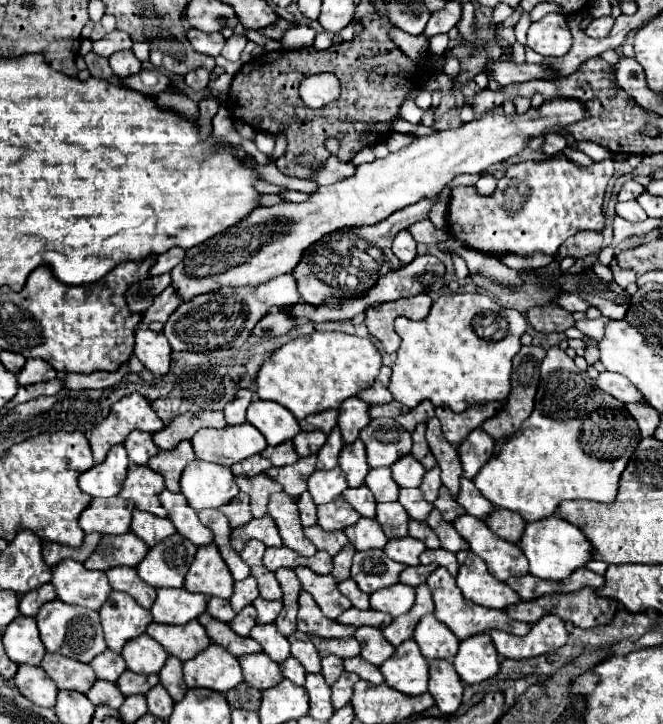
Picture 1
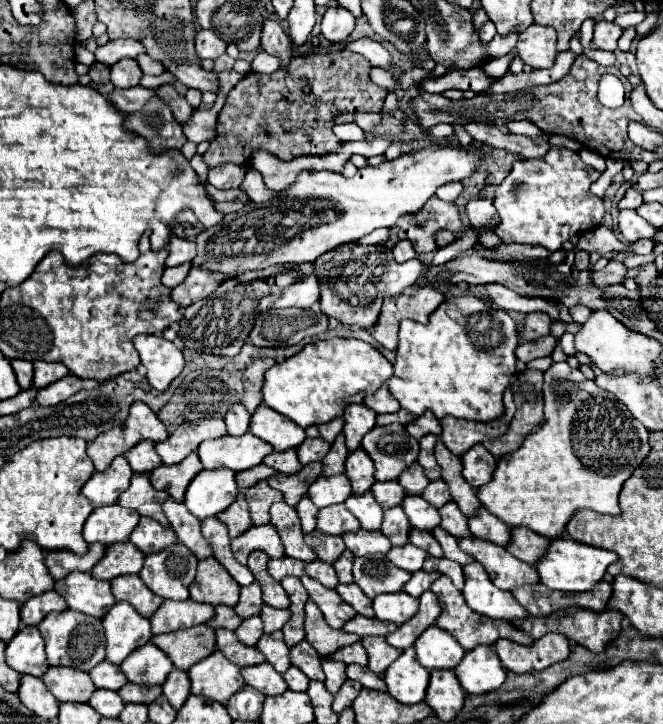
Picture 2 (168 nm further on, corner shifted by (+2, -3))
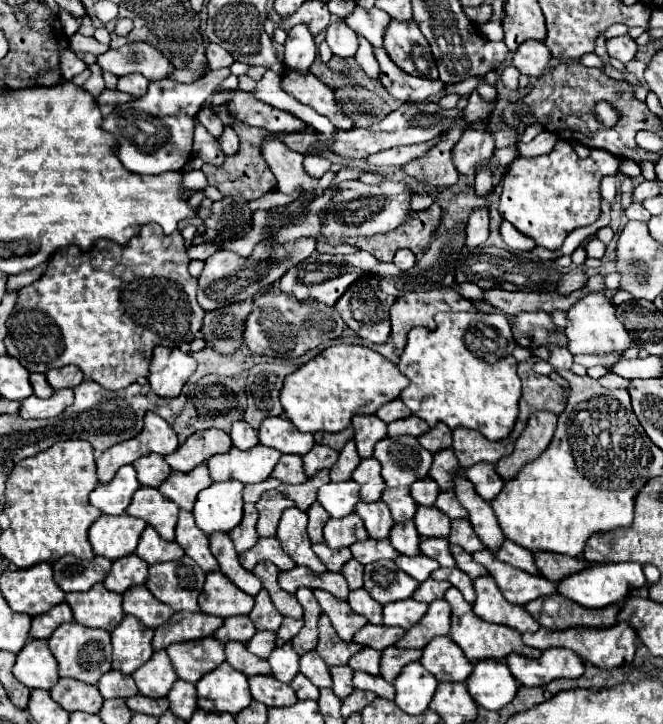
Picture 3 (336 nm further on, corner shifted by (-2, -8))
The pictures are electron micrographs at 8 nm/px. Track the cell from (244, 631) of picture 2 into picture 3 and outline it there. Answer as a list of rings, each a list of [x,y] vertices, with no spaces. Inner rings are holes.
[[[257,631],[253,635],[253,639],[247,643],[247,649],[257,655],[257,657],[263,657],[267,659],[269,653],[273,651],[275,647],[275,633],[273,631]]]

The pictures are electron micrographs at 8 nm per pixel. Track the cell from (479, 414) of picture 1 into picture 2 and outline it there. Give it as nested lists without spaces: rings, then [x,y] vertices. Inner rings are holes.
[[[510,384],[505,390],[505,416],[501,416],[501,420],[481,424],[473,420],[467,422],[447,416],[441,420],[441,428],[443,428],[441,440],[455,456],[463,456],[475,444],[503,436],[509,428],[509,422],[513,420],[513,414],[515,414],[515,402],[513,402],[512,384]]]

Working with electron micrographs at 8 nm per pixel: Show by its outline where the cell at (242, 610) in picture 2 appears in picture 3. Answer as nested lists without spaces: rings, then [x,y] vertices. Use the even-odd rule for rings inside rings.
[[[261,589],[255,597],[255,607],[249,613],[249,619],[253,621],[253,625],[257,629],[269,629],[269,631],[277,631],[283,617],[277,613],[277,609],[273,607],[269,593],[265,589]]]

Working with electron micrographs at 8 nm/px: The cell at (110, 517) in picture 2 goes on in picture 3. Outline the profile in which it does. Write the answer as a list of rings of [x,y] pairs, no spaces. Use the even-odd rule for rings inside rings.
[[[101,515],[89,529],[89,541],[95,555],[107,559],[119,559],[135,551],[141,531],[145,529],[143,519],[133,519],[131,515]]]

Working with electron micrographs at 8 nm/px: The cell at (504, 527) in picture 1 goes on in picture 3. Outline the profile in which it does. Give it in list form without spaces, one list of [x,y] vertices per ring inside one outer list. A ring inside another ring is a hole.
[[[533,553],[533,561],[539,569],[539,573],[547,579],[551,579],[553,583],[561,581],[563,577],[577,573],[579,569],[585,569],[585,561],[583,559],[575,559],[575,557],[561,557],[559,553]]]

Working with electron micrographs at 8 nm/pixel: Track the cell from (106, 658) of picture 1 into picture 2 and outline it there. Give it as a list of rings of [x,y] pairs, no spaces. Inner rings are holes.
[[[103,660],[101,664],[97,664],[89,672],[89,676],[97,688],[105,688],[105,690],[119,690],[121,686],[127,684],[127,676],[123,674],[123,670],[115,664],[111,664],[109,660]]]

